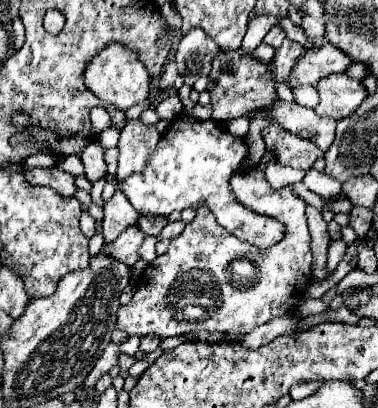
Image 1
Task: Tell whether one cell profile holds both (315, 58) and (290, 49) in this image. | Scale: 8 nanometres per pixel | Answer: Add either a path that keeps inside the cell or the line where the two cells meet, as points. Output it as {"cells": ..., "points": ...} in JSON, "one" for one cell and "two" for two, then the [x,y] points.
{"cells":"two","points":[[287,84],[292,69],[295,68],[295,64],[300,60],[301,56],[306,54],[307,50]]}

